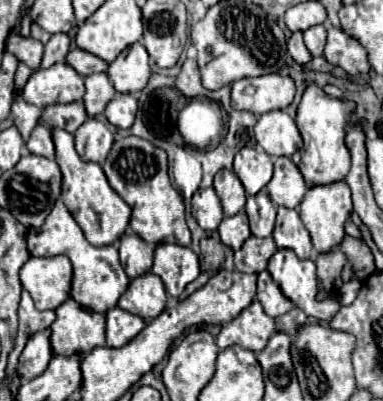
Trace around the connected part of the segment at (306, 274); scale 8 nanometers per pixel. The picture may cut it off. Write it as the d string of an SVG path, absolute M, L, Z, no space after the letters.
M277 250L267 268L273 280L279 284L283 294L299 306L307 316L317 318L319 322L327 324L337 312L339 302L329 296L329 300L317 302L317 276L315 276L315 262L301 260L293 250Z

